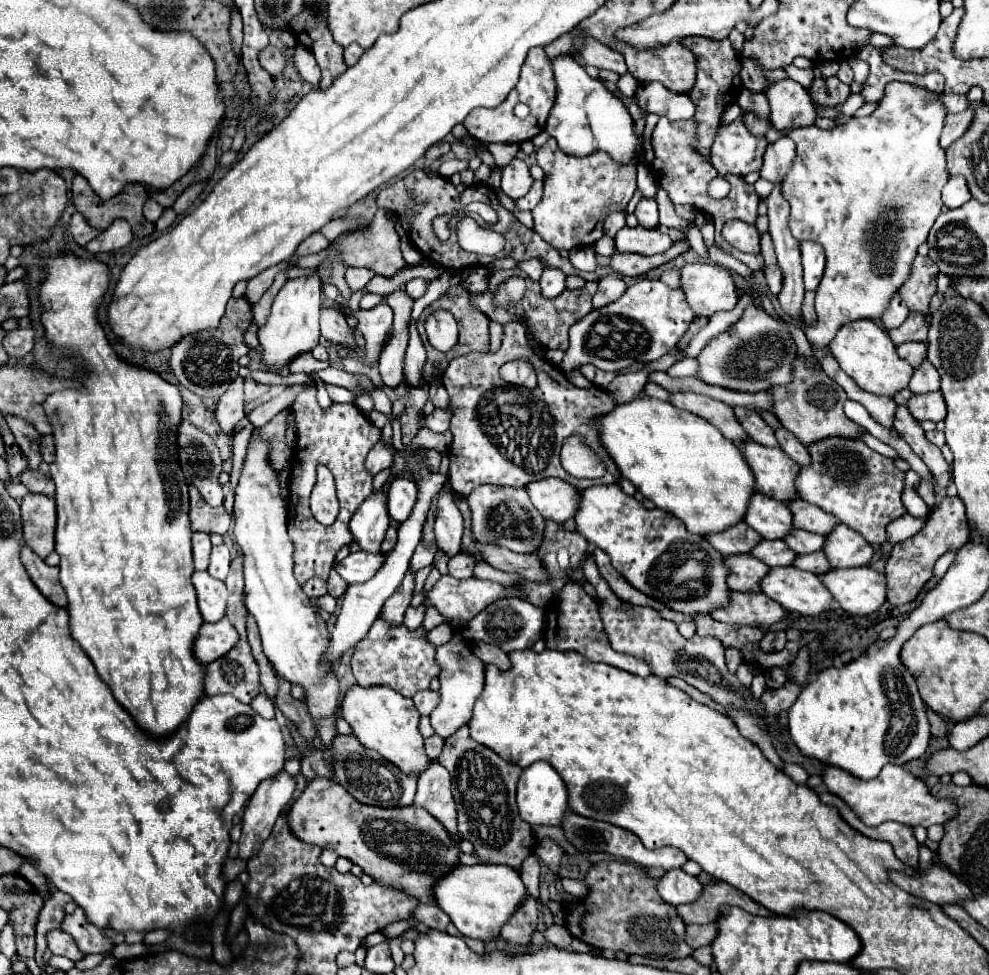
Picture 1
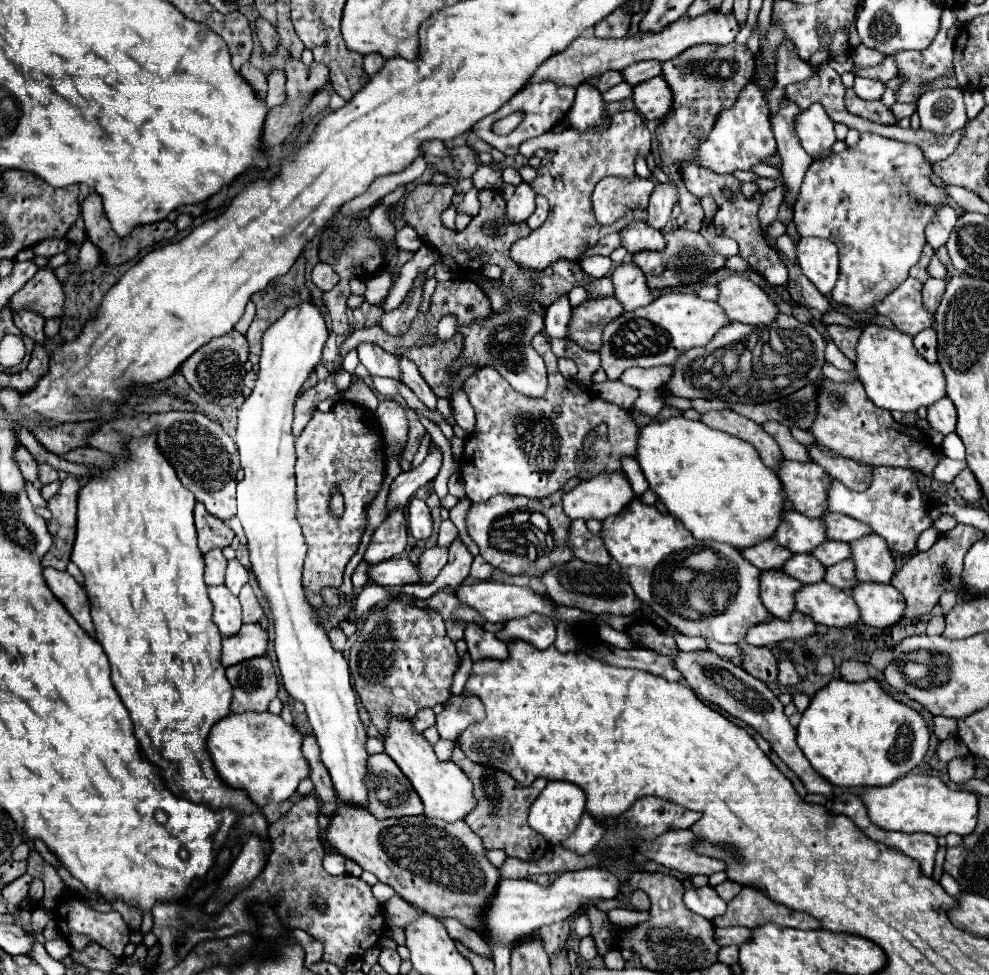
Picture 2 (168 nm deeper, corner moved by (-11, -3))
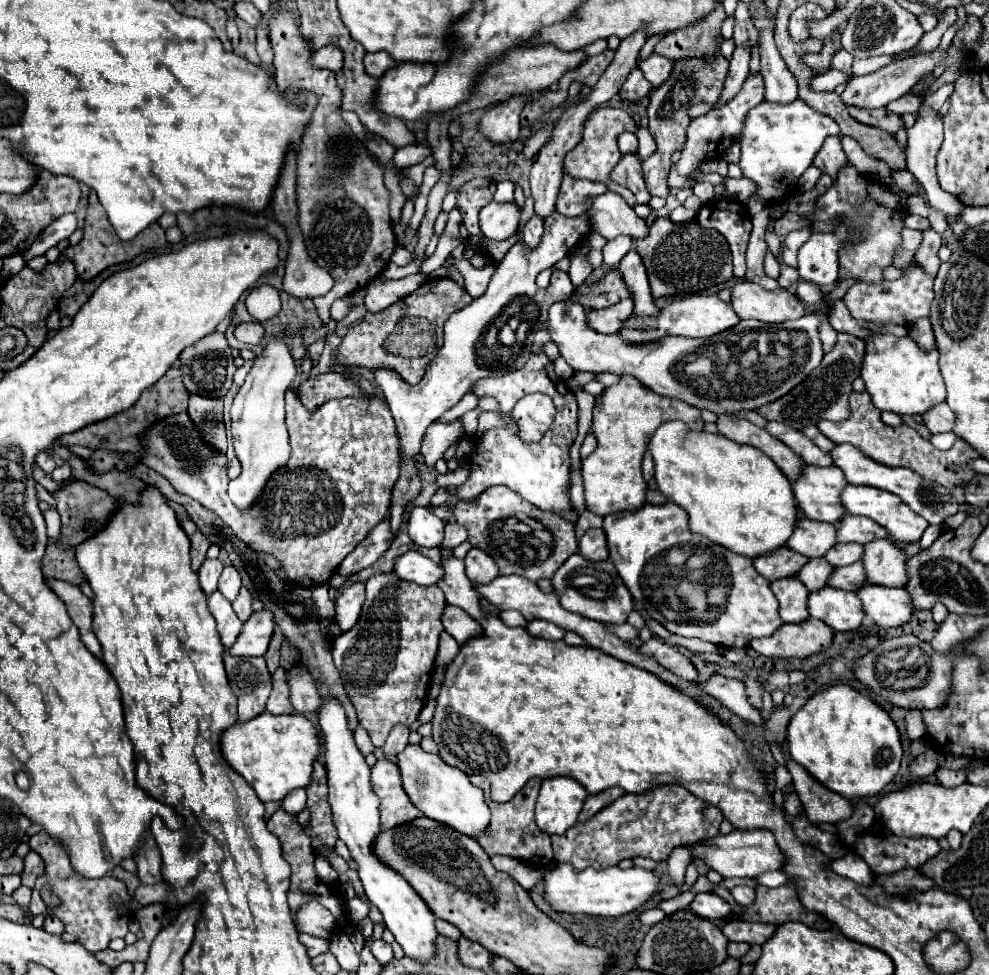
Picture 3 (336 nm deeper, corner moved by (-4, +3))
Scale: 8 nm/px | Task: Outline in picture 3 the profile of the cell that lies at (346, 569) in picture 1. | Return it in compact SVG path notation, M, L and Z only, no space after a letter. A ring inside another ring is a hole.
M404 552L394 560L394 574L400 580L420 584L420 586L430 586L436 584L438 578L442 578L442 570L436 562L430 558L422 556L420 552Z

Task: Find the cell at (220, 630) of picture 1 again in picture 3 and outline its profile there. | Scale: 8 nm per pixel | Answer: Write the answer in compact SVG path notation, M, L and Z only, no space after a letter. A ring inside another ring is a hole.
M268 610L254 612L246 622L236 642L228 648L230 656L264 656L274 630L274 616Z

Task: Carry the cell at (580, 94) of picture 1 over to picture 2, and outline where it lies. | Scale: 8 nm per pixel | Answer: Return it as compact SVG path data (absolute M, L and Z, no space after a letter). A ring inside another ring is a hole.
M591 84L577 86L575 102L567 114L571 128L585 132L587 128L591 130L595 124L607 124L603 106L605 106L605 102L601 98L601 92L595 86L591 86Z

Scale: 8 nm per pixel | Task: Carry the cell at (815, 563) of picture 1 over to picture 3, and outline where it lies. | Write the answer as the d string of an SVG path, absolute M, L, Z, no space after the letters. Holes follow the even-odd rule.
M860 562L834 568L828 578L828 586L850 590L850 592L856 592L862 584L866 584L866 578L864 578L864 568L860 566Z

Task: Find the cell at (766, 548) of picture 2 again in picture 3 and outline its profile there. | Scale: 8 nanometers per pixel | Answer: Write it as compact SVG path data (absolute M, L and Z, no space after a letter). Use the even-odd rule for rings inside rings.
M782 546L774 552L768 552L768 554L754 558L754 568L764 578L776 580L776 578L786 578L786 576L796 576L796 572L800 570L800 566L804 566L804 562L808 562L808 558Z

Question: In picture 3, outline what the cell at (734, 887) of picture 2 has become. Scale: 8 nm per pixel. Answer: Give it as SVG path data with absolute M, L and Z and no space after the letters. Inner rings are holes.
M737 886L731 890L735 901L742 906L750 905L756 897L755 890L748 886Z

